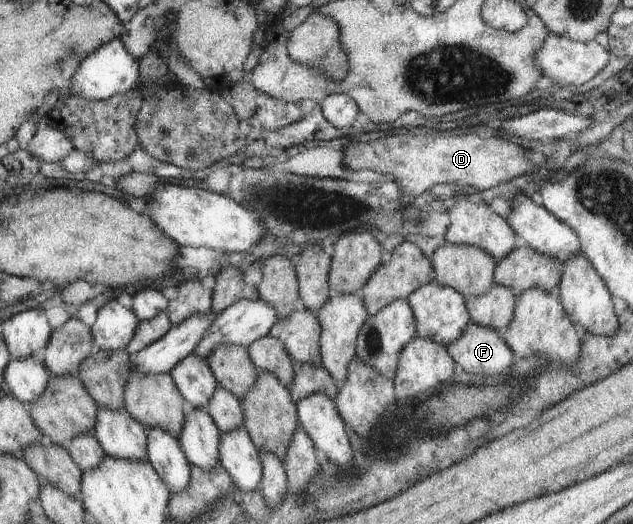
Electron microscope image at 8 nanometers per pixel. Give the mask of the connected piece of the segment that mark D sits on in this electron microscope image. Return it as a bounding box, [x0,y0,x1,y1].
[336,131,538,205]

